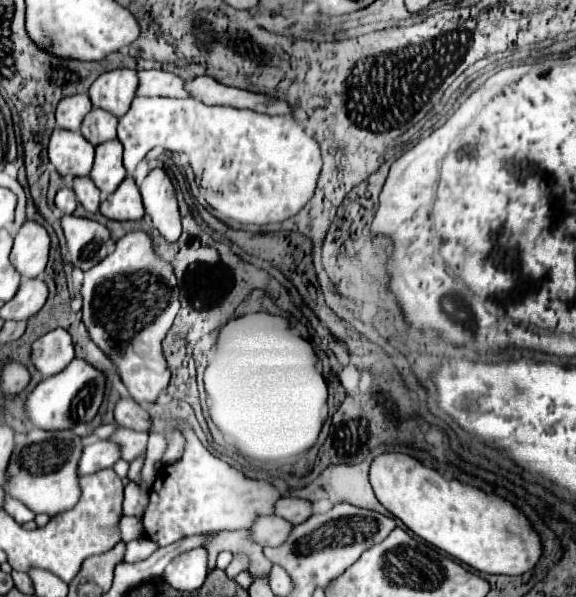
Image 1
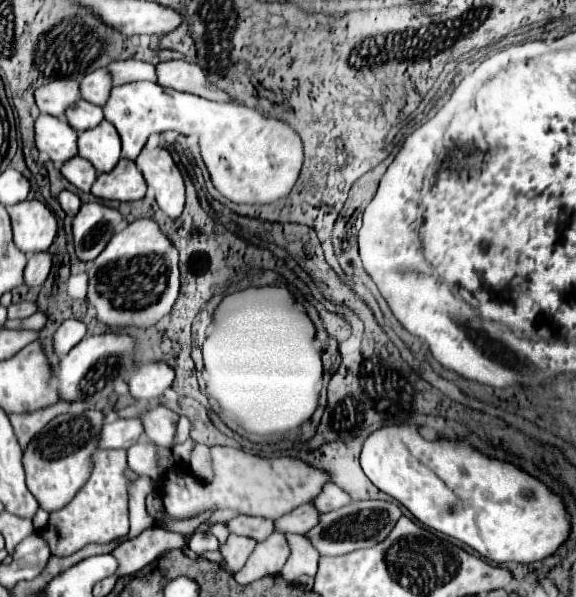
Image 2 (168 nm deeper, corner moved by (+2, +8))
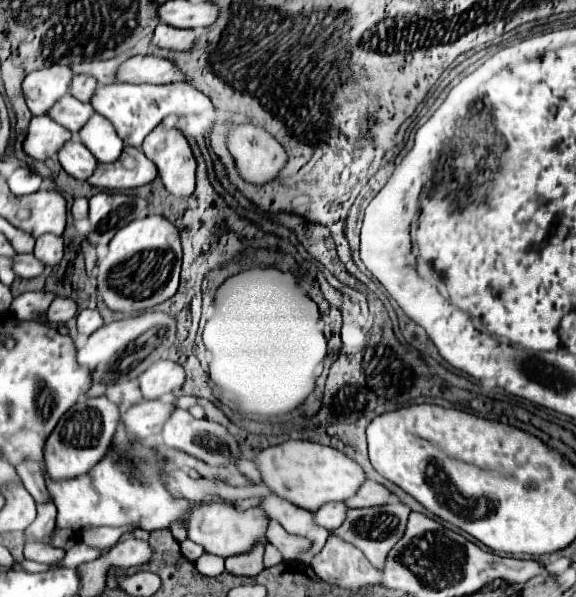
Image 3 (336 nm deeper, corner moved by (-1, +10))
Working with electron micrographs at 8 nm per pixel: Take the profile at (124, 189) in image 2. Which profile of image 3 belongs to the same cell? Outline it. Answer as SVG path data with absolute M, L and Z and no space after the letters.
M125 146L117 162L97 164L93 176L87 178L87 182L99 188L125 190L149 184L153 182L155 176L157 176L155 164L151 164L151 160L147 160L147 156L139 148Z

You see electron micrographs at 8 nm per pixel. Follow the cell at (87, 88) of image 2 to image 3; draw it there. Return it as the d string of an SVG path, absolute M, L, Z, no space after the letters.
M79 74L79 76L73 76L69 92L77 100L81 100L81 102L89 102L91 96L93 96L93 92L95 92L95 88L97 88L97 80L95 78L85 76L85 74Z

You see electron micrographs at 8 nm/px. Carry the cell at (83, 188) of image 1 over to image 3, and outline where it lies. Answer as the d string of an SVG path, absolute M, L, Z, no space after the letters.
M71 138L61 150L59 150L59 164L67 174L71 174L77 180L87 180L97 166L95 156L77 140Z

